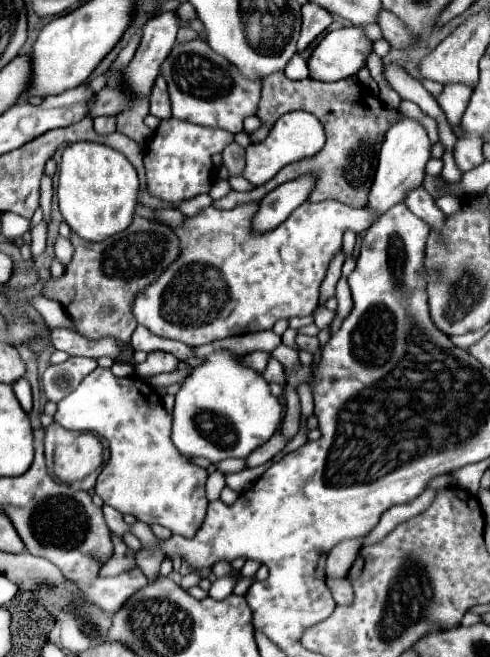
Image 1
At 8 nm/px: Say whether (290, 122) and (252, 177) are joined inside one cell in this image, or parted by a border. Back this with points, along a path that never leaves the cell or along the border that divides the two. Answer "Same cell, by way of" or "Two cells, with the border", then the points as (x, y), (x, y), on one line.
Same cell, by way of (291, 123), (272, 164)

